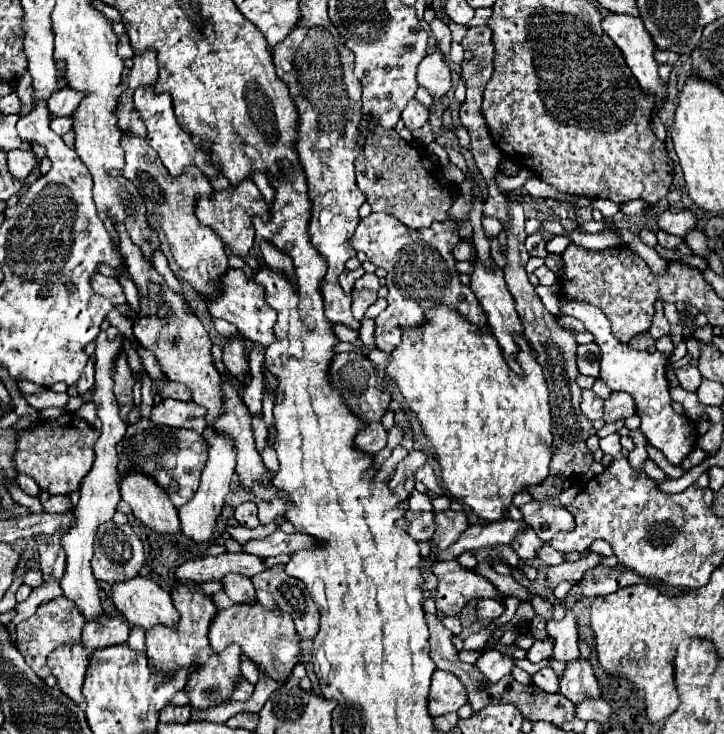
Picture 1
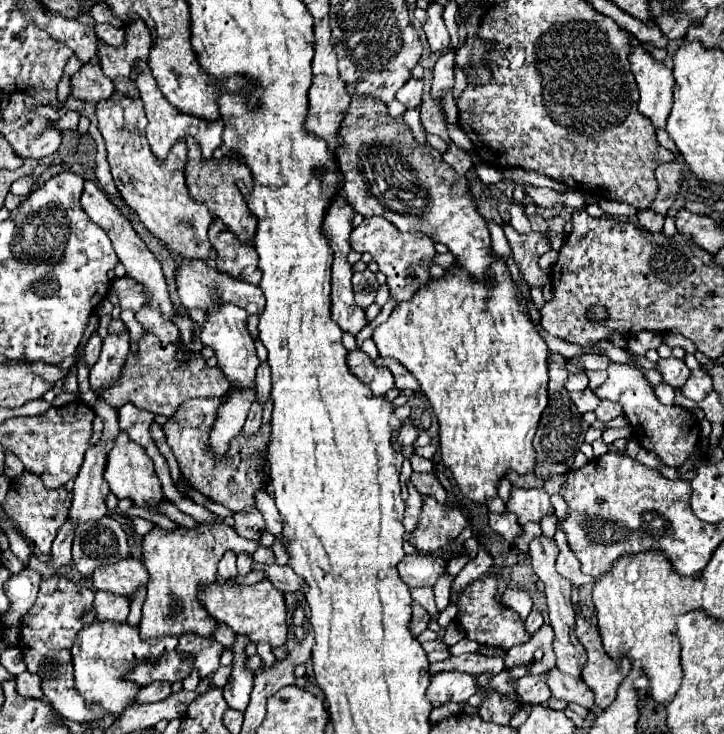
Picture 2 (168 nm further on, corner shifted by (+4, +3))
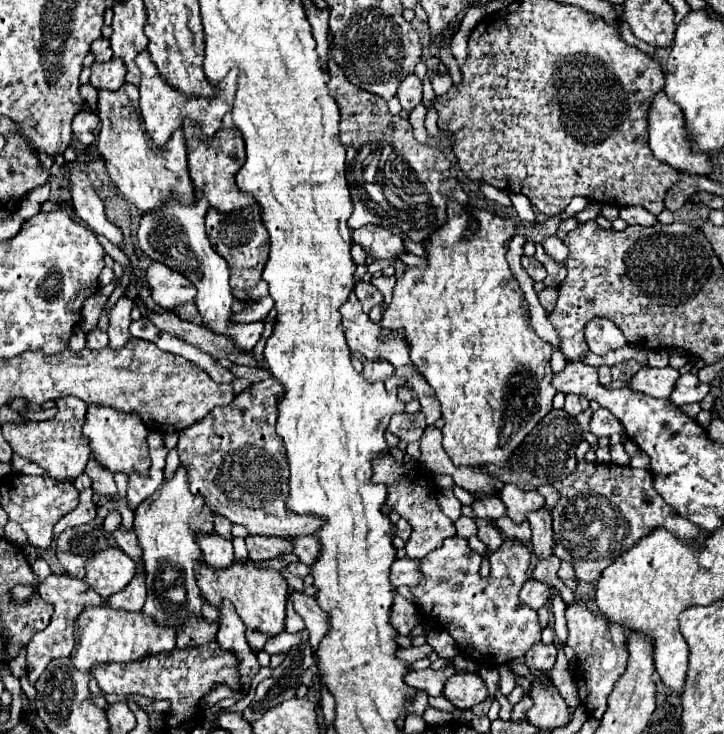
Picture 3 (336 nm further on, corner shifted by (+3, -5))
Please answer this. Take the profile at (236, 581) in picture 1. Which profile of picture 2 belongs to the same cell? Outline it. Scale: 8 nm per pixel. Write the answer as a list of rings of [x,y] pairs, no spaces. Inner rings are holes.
[[[227,550],[225,554],[223,554],[223,558],[219,560],[219,578],[223,578],[223,580],[233,580],[233,578],[237,578],[237,568],[235,568],[235,552],[231,552],[231,550]]]

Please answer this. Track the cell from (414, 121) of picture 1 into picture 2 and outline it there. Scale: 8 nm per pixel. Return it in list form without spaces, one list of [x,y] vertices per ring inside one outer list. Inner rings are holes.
[[[409,78],[403,88],[397,92],[397,100],[405,104],[405,108],[415,108],[421,104],[421,94],[423,94],[423,80]]]

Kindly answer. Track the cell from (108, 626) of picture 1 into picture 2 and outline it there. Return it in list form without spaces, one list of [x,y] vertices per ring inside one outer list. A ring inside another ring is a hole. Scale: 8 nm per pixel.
[[[95,592],[95,610],[97,610],[97,620],[117,620],[125,622],[129,614],[129,604],[131,600],[127,596],[111,594],[111,592]]]

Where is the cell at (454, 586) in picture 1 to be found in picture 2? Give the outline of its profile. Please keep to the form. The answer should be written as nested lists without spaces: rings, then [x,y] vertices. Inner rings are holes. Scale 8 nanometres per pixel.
[[[411,554],[405,556],[397,564],[401,580],[413,588],[413,586],[433,586],[437,578],[445,572],[445,560],[427,556],[427,554]]]

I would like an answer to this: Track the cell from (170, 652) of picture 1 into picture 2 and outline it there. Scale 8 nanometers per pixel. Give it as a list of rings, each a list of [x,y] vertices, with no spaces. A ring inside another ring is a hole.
[[[203,522],[195,528],[177,526],[177,530],[163,530],[153,526],[149,534],[143,536],[143,564],[149,572],[147,598],[143,604],[141,616],[141,636],[143,640],[163,638],[163,636],[181,636],[187,630],[193,630],[199,636],[213,636],[217,622],[203,608],[197,592],[201,584],[211,584],[217,580],[217,562],[225,550],[249,552],[253,554],[259,544],[243,540],[235,528],[219,522]]]

